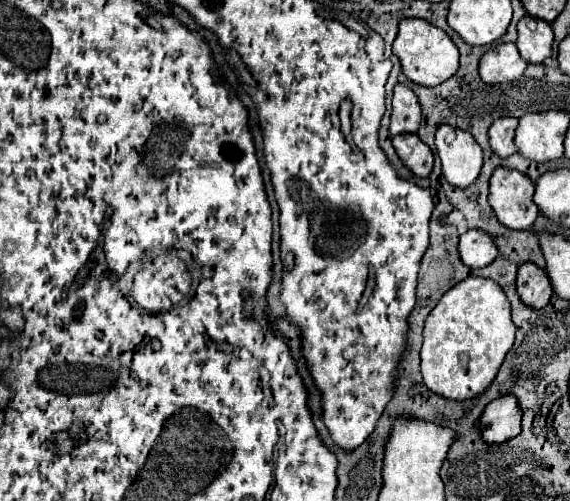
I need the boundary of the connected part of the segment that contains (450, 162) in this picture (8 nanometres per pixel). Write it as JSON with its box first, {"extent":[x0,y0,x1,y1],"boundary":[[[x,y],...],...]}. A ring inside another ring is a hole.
{"extent":[435,123,483,189],"boundary":[[[445,123],[437,129],[435,145],[443,163],[445,179],[461,189],[473,185],[483,165],[483,149],[475,137],[459,127]]]}

